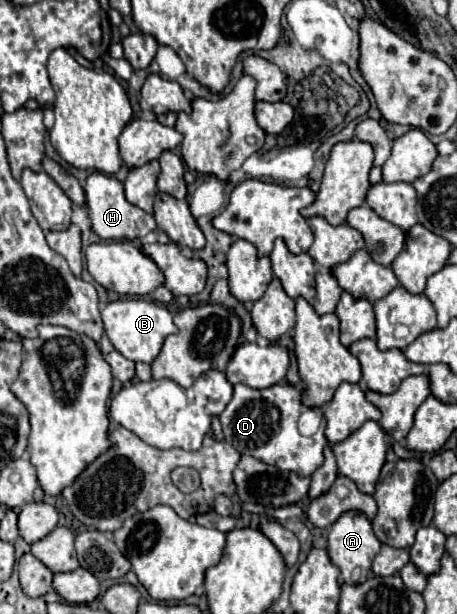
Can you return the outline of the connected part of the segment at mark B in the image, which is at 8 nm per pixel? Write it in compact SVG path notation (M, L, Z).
M119 299L119 301L111 301L105 305L105 309L101 311L101 319L105 323L105 333L109 337L109 341L113 343L113 347L129 361L143 361L143 363L151 363L161 347L167 335L177 333L177 327L173 323L173 315L167 311L165 305L155 303L155 301L147 301L147 299Z

